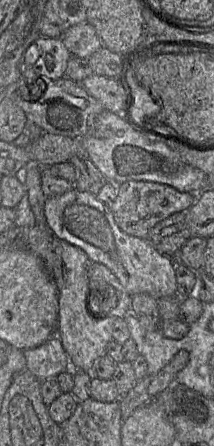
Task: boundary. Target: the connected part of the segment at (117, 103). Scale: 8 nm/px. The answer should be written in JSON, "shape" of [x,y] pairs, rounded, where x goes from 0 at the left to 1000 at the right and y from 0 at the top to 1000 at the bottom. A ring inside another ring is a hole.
{"shape":[[[435,166],[369,184],[402,206],[458,224],[491,247],[584,256],[598,242],[598,209],[556,175]]]}

